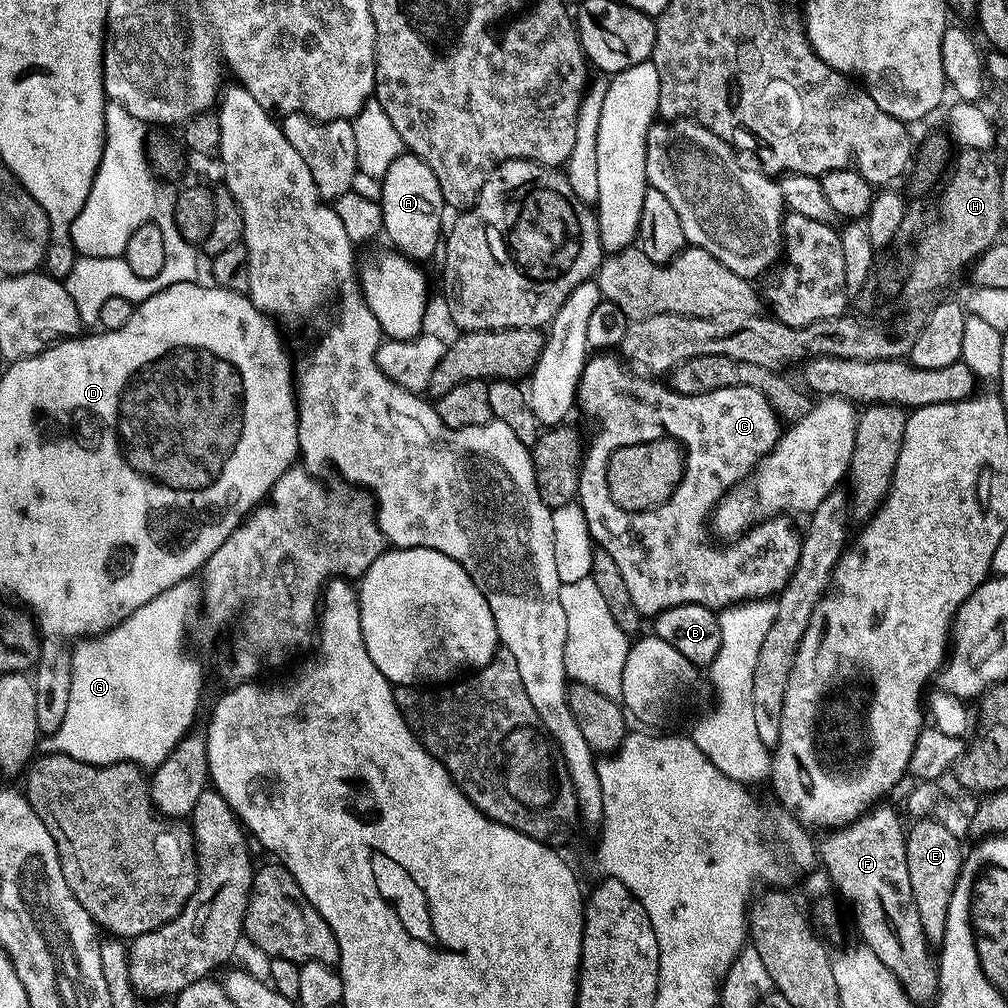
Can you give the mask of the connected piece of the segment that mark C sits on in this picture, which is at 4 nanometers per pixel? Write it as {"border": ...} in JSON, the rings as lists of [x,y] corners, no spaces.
{"border":[[[592,354],[587,357],[581,372],[580,384],[576,390],[577,399],[590,400],[590,402],[612,402],[610,410],[620,412],[620,418],[622,418],[622,424],[620,424],[622,438],[636,440],[628,444],[634,444],[634,446],[656,444],[664,440],[664,432],[666,432],[666,442],[672,442],[676,434],[686,444],[692,446],[690,470],[684,482],[680,484],[680,490],[676,492],[676,496],[670,500],[670,504],[662,506],[662,510],[656,508],[656,512],[648,510],[646,516],[628,518],[624,512],[616,512],[612,506],[606,506],[604,510],[598,512],[596,504],[586,502],[584,517],[592,535],[593,545],[599,551],[610,554],[610,558],[614,558],[614,566],[618,566],[622,574],[622,582],[626,582],[630,602],[634,602],[634,606],[644,618],[655,618],[667,608],[683,604],[701,604],[713,610],[723,610],[732,607],[733,604],[745,604],[747,600],[766,600],[775,597],[788,585],[788,580],[794,574],[800,557],[801,537],[784,521],[787,519],[780,518],[775,522],[757,523],[743,536],[720,546],[724,548],[715,548],[708,541],[708,536],[710,537],[712,509],[716,507],[717,502],[731,488],[747,481],[761,458],[768,455],[780,441],[782,435],[780,416],[767,398],[750,386],[726,386],[722,390],[687,396],[681,392],[671,391],[667,383],[660,383],[664,382],[656,378],[637,376],[615,355]]]}

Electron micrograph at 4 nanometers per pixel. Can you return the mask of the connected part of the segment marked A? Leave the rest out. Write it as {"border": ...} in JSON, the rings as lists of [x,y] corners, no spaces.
{"border":[[[401,154],[398,158],[394,158],[394,162],[390,162],[390,168],[386,170],[380,184],[381,200],[379,203],[381,213],[384,215],[382,232],[384,236],[388,235],[388,240],[392,243],[391,247],[416,262],[425,262],[424,260],[430,259],[435,252],[437,255],[442,244],[440,223],[444,220],[446,205],[442,190],[438,186],[438,178],[434,178],[434,170],[430,170],[430,166],[426,166],[426,162],[422,162],[422,158],[411,154]]]}

